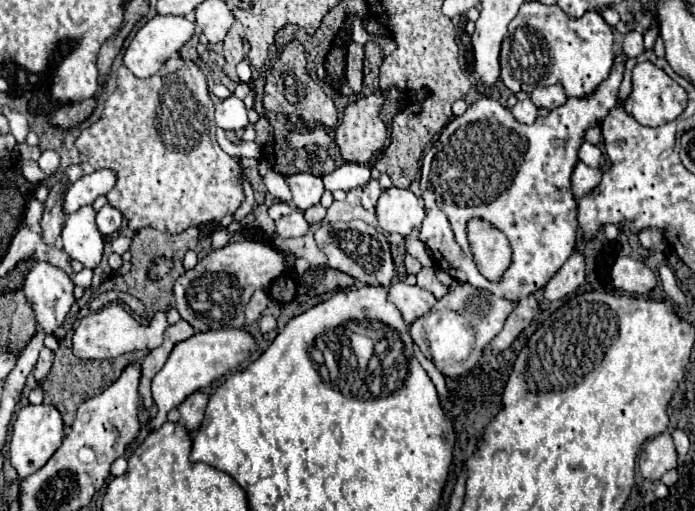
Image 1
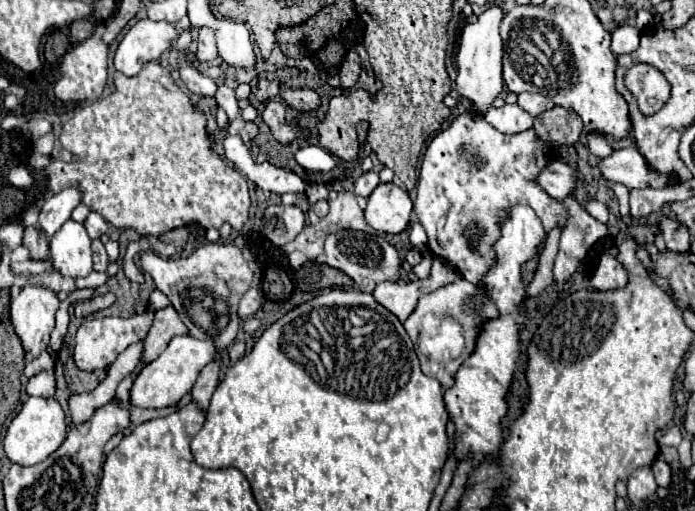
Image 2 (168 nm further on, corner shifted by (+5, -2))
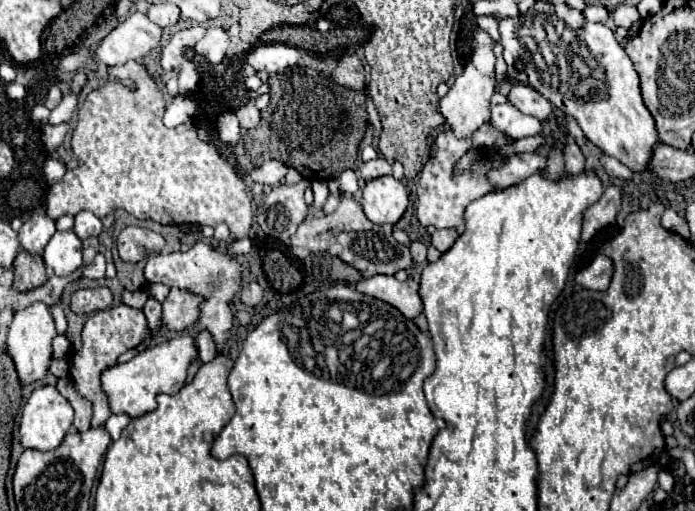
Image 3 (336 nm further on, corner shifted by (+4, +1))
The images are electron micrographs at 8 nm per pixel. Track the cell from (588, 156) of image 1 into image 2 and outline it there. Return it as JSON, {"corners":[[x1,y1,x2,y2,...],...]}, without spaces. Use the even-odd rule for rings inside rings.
{"corners":[[635,146,615,150,611,156,601,158,597,168,603,178,627,188,667,188,675,184,673,178,651,174,651,170,647,170,647,162,643,162,643,156,635,150]]}

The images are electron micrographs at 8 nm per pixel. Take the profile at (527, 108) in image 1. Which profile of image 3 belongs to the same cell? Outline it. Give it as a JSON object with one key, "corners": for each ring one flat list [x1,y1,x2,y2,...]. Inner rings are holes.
{"corners":[[510,103,492,107,490,125,494,129,506,133,510,139,522,139,522,137,542,133,542,123,536,117,516,111,516,107,512,107]]}

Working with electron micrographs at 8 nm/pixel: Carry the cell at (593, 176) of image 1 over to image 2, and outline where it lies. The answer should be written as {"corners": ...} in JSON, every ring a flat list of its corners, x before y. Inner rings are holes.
{"corners":[[555,160,551,162,551,166,547,166,547,170,543,170,543,174,539,176,539,184,543,186,543,190,547,190,551,198,565,200,581,184,581,176,567,162]]}

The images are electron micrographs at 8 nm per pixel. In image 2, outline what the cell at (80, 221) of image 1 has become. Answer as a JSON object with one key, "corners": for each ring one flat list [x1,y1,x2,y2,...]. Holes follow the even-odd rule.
{"corners":[[67,220,59,232,49,240,51,262,63,276,87,276,93,270,91,260,91,238,85,226,75,220]]}

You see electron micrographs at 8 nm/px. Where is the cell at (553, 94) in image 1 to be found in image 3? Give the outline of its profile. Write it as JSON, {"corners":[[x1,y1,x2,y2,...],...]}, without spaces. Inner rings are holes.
{"corners":[[516,83,508,93,508,103,512,103,520,113,534,115,540,121,546,121,552,115,552,103,530,85]]}

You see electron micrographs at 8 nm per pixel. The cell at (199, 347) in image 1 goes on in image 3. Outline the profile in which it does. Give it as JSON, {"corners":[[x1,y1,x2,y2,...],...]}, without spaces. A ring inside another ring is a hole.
{"corners":[[180,335,162,345,154,345,140,351,126,363,114,363,106,367,100,375,100,381,102,381,102,391,108,397,110,413,112,415,124,413,136,419,148,411,154,411,156,395,158,393,174,395,186,383,186,369,196,357,198,357,198,349,194,339,190,335]]}

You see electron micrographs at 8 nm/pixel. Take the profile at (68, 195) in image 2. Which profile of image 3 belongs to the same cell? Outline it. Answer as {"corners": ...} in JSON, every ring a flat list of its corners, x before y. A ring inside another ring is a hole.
{"corners":[[42,213,32,215,28,221,22,223,22,227,18,231,20,249,30,255,40,255,42,249,46,247,48,239,54,235,54,231,56,231,56,227,54,227,52,219,48,219]]}

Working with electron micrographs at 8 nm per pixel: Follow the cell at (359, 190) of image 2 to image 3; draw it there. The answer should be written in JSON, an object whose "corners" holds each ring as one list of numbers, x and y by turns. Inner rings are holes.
{"corners":[[376,157,372,161,366,161,362,167,360,167,360,177,364,181,368,179,376,179,376,177,382,177,382,175,392,175,392,163,386,159,386,157]]}

